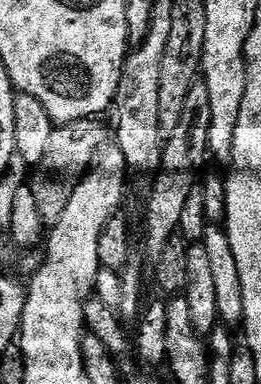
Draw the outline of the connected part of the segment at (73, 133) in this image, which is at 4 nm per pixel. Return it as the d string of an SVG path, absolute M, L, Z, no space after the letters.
M94 119L74 120L68 124L60 124L53 130L45 149L45 156L30 173L29 187L31 196L35 199L35 208L43 219L44 225L54 226L65 214L65 206L71 197L71 191L76 184L87 174L91 167L95 154L101 143L99 128Z

